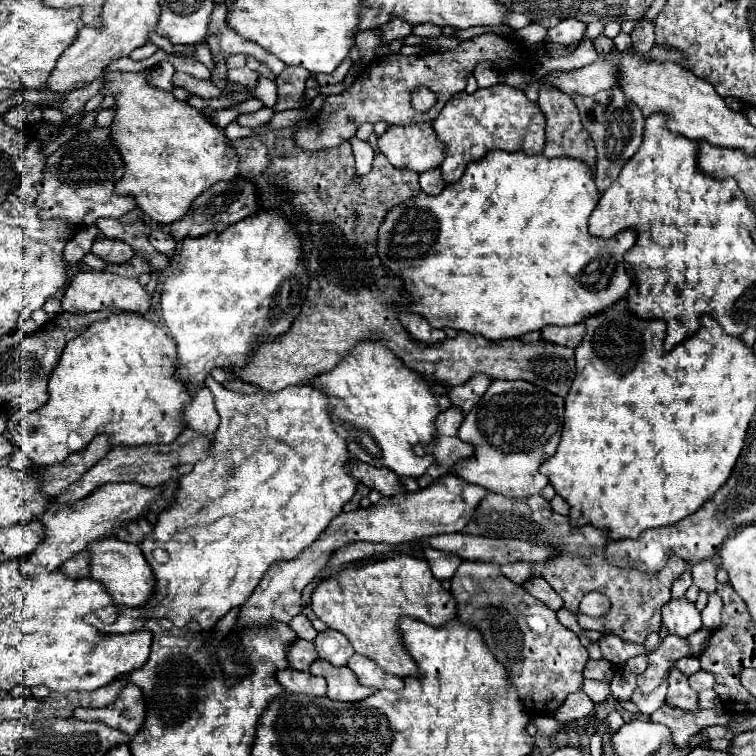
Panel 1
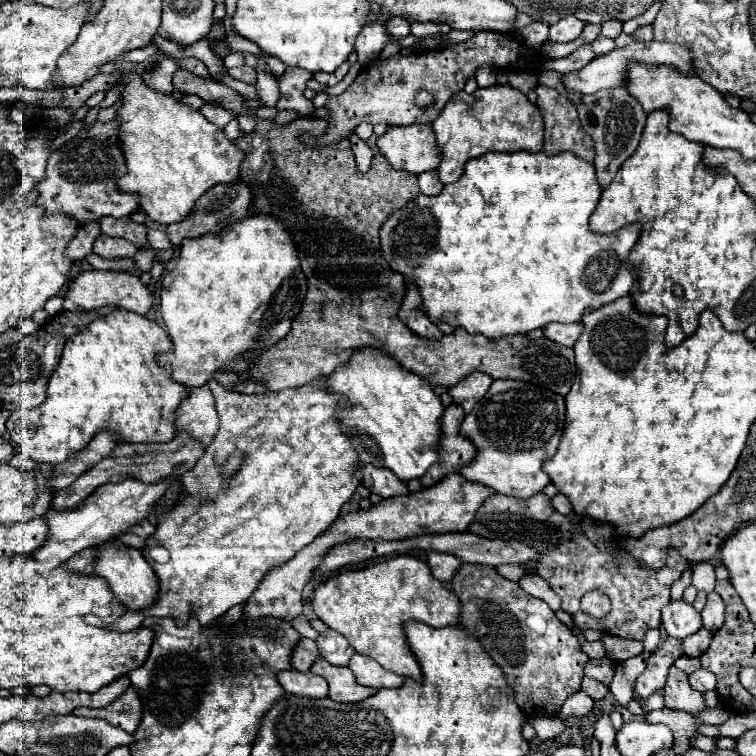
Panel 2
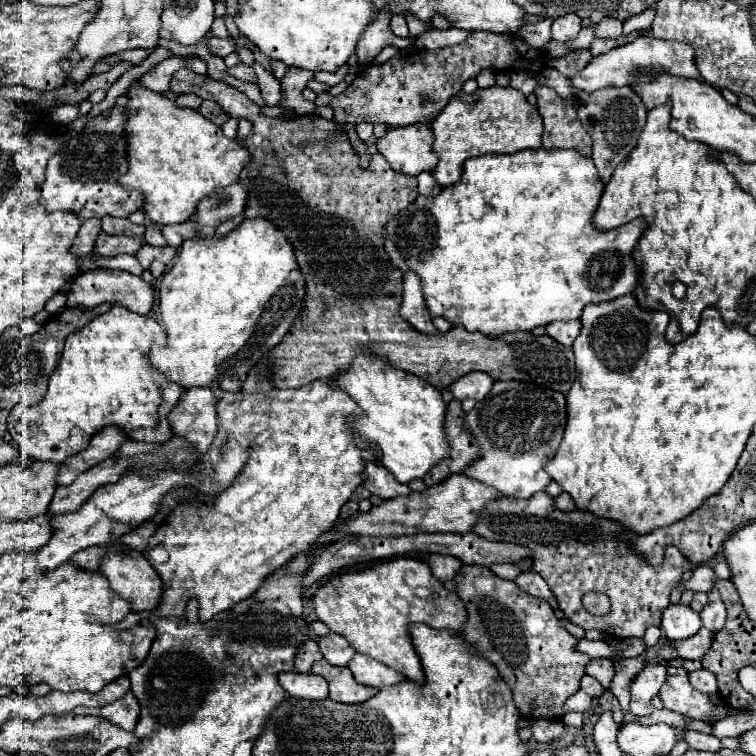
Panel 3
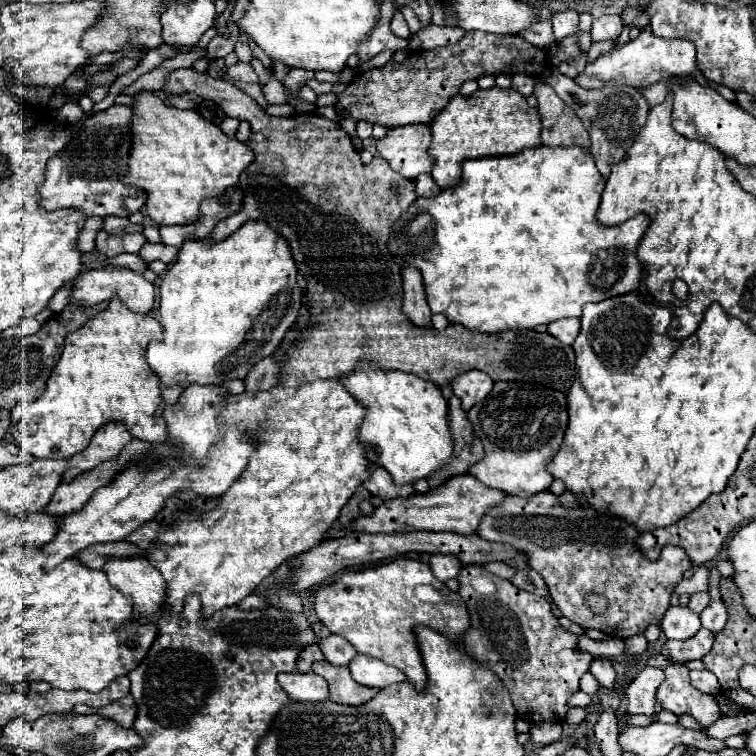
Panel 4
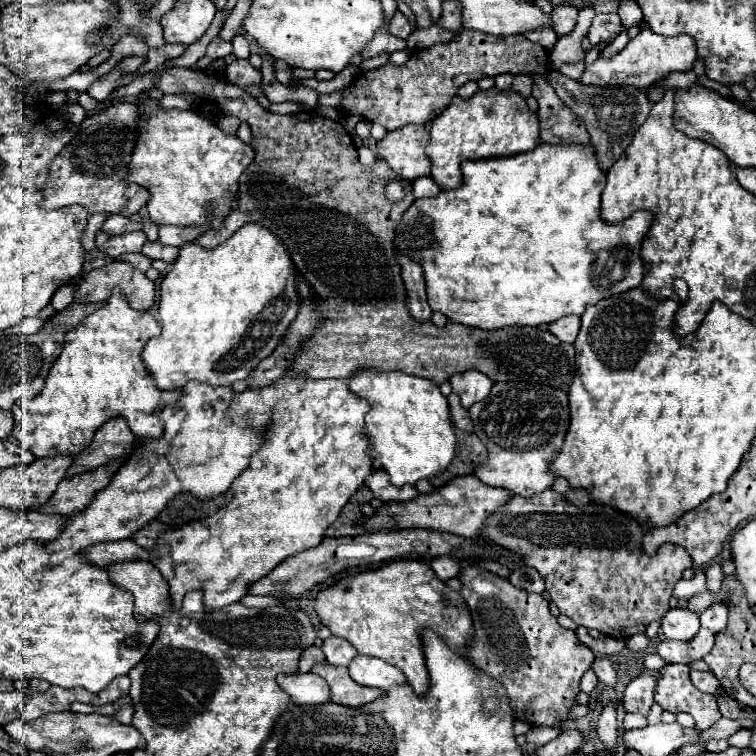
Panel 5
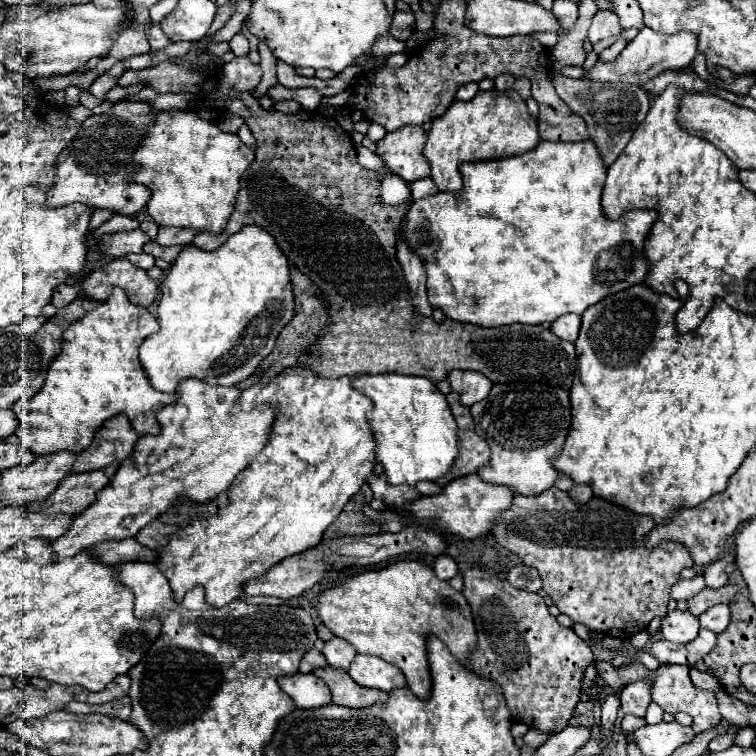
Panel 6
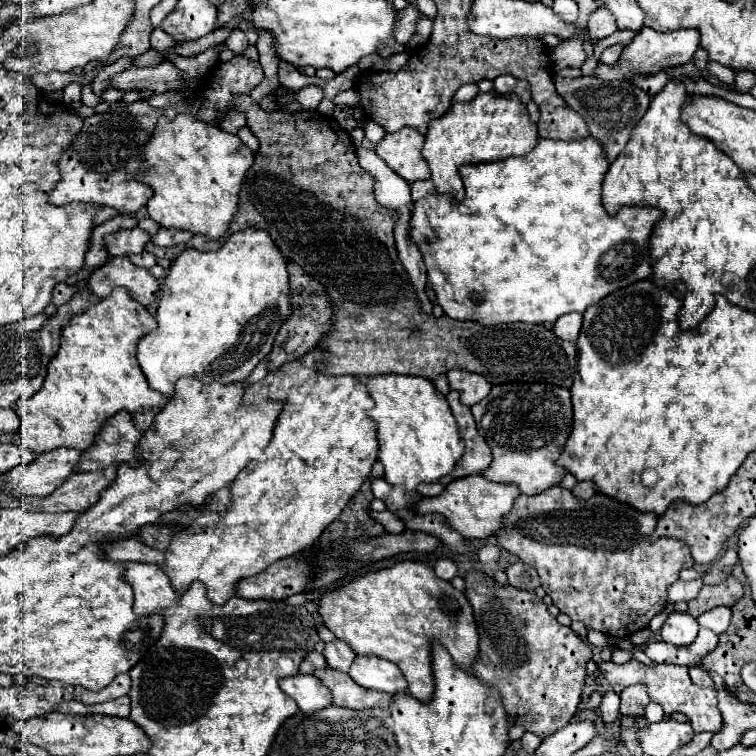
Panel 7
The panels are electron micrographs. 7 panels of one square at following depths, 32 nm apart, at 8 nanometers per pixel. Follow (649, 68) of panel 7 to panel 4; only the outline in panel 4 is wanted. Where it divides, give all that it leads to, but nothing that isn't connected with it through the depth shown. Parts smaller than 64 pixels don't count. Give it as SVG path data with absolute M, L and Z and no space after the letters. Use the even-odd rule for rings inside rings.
M644 28L640 32L640 36L630 40L626 46L598 56L592 64L586 66L586 70L576 78L576 82L584 88L602 88L604 84L618 84L618 86L626 84L626 86L634 86L634 88L644 88L644 86L660 82L662 78L688 76L688 74L692 74L699 84L715 89L726 100L737 102L734 91L726 86L709 82L697 69L696 48L694 48L692 40L688 40L688 38L660 38L660 36L654 36L648 28Z

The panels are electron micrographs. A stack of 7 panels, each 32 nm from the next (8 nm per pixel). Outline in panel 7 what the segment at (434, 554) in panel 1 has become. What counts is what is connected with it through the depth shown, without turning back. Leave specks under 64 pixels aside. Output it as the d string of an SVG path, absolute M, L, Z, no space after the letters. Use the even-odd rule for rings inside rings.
M438 560L436 562L436 566L434 566L434 572L440 576L440 578L444 578L444 580L452 580L452 578L456 578L456 564L452 562L452 560Z

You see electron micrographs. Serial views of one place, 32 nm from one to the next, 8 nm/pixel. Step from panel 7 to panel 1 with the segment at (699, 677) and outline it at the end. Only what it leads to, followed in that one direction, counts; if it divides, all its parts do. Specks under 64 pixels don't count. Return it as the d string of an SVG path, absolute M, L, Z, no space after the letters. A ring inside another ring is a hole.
M698 670L696 674L692 674L690 676L690 686L696 690L696 692L700 692L700 690L706 690L706 688L714 688L714 676L710 674L710 672L706 672L706 670Z

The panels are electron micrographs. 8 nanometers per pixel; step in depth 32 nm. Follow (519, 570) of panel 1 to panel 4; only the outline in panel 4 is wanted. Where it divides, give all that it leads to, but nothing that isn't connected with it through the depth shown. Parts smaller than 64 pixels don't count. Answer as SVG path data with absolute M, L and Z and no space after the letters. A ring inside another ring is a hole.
M490 562L490 564L484 564L484 568L488 568L494 576L500 576L500 578L512 578L514 576L514 568L510 568L508 564L502 564L502 562Z

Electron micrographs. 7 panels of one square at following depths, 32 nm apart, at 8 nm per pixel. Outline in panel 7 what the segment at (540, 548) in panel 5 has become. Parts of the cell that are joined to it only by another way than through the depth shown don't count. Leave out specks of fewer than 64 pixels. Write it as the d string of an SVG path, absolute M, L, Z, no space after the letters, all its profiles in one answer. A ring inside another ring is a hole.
M552 486L536 496L520 494L504 524L506 526L496 534L498 544L518 556L524 564L536 568L540 584L554 606L572 620L584 622L588 630L600 630L612 638L626 638L646 628L648 622L664 610L666 590L678 580L678 572L694 566L690 546L684 540L662 536L652 542L652 532L656 530L654 512L640 512L630 504L604 494L580 500L560 486Z

